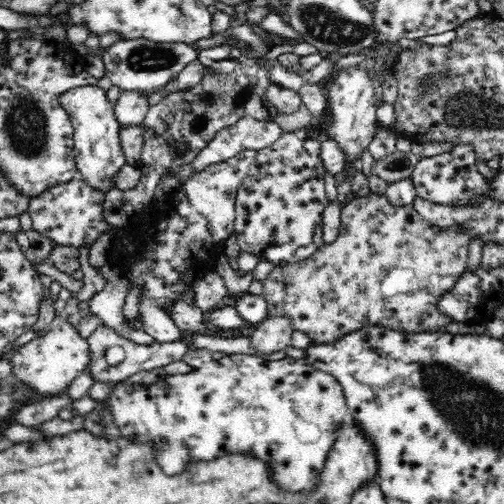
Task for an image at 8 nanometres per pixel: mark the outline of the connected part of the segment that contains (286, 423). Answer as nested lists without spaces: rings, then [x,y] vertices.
[[[201,349],[188,352],[183,361],[192,367],[190,372],[166,375],[146,388],[133,388],[125,380],[116,383],[107,400],[122,436],[132,443],[150,445],[154,454],[158,454],[156,462],[168,476],[180,474],[186,462],[212,462],[222,456],[248,453],[269,466],[272,481],[282,491],[310,495],[319,483],[338,431],[344,423],[351,422],[341,384],[330,374],[314,368],[306,358],[230,354],[216,361],[212,354],[210,350]]]

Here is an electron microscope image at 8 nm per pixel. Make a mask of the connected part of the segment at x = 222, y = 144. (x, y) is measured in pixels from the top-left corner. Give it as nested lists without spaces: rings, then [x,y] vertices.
[[[244,117],[234,126],[216,133],[209,143],[200,149],[190,162],[192,172],[197,173],[211,164],[224,162],[246,148],[259,151],[274,144],[284,134],[284,129],[274,121]]]

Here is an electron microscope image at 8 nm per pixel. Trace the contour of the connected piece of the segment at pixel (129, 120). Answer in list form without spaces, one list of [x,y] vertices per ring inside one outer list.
[[[121,91],[114,105],[115,118],[120,128],[142,125],[149,109],[146,97],[144,93],[138,91]]]

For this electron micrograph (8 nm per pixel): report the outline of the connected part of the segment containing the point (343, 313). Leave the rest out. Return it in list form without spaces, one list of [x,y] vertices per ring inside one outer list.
[[[370,193],[365,197],[354,197],[354,199],[345,204],[341,208],[341,225],[337,239],[334,242],[323,244],[312,254],[312,256],[300,262],[282,264],[272,269],[272,272],[263,280],[263,294],[266,301],[266,316],[268,317],[288,317],[291,322],[292,329],[305,333],[312,344],[331,344],[339,340],[342,336],[348,335],[350,332],[355,332],[365,327],[378,325],[387,327],[395,331],[407,331],[412,333],[436,331],[441,326],[452,323],[450,317],[440,313],[436,302],[440,300],[442,292],[446,292],[454,286],[458,276],[464,272],[466,262],[468,262],[468,244],[472,241],[471,236],[465,231],[465,226],[461,226],[459,222],[442,228],[434,226],[427,220],[424,220],[414,209],[412,205],[397,207],[390,204],[385,195],[379,196]]]

